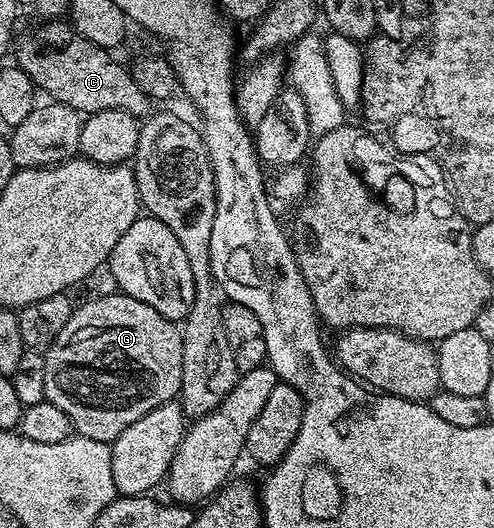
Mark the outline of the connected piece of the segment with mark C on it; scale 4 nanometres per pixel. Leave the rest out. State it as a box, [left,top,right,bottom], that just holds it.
[16,20,152,119]

